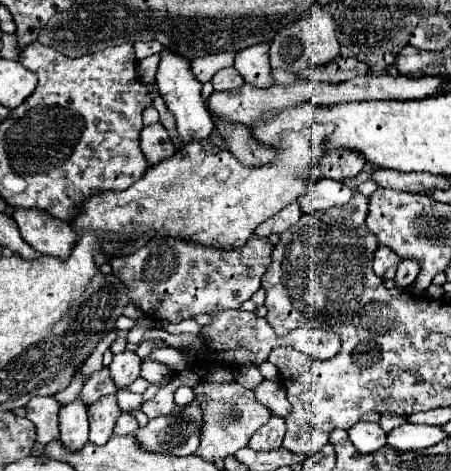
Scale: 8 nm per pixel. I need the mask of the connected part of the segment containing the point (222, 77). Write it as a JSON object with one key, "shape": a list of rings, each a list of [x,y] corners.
{"shape":[[[231,66],[231,68],[223,68],[221,72],[217,72],[213,78],[211,78],[211,84],[217,92],[225,92],[225,90],[235,90],[239,86],[243,86],[243,76]]]}

